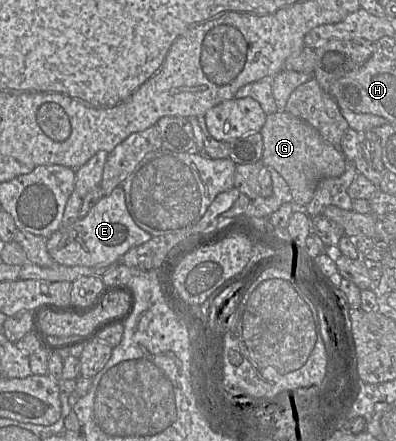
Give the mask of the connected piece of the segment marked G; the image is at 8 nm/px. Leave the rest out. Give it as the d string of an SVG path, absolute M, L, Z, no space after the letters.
M280 110L280 111L277 111L273 114L267 115L266 121L265 121L264 125L262 126L260 133L261 133L262 140L263 140L263 153L262 153L261 161L266 167L274 168L287 182L290 192L291 192L291 195L292 195L292 199L293 199L292 202L294 203L296 208L304 209L305 206L312 200L316 186L320 180L322 180L324 178L339 177L346 170L347 159L344 156L343 152L341 150L336 149L331 143L329 143L328 141L323 139L321 137L321 135L318 133L318 131L316 131L307 122L301 120L298 117L295 117L294 115L290 114L289 112L286 112L284 110Z

